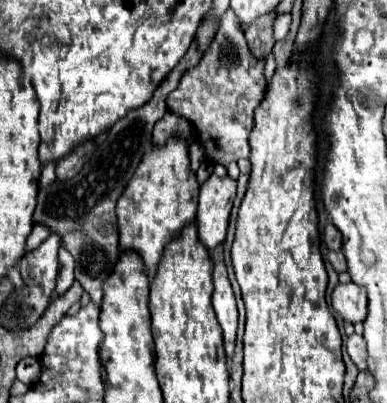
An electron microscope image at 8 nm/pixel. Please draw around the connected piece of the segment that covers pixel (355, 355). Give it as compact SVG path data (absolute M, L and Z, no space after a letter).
M358 333L350 335L348 343L346 343L346 349L348 349L350 359L356 363L356 367L366 369L366 343L364 343L362 335L358 335Z

